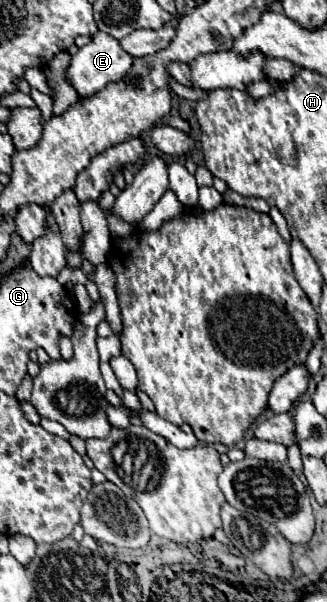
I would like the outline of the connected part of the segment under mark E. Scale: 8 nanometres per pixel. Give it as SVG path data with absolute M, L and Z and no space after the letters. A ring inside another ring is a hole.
M96 32L92 36L92 42L82 46L70 62L68 68L68 76L72 80L72 84L78 90L78 96L94 96L96 92L100 92L100 88L104 88L108 82L116 82L122 76L125 76L130 70L134 58L122 49L120 42L116 38L112 38L106 32Z

